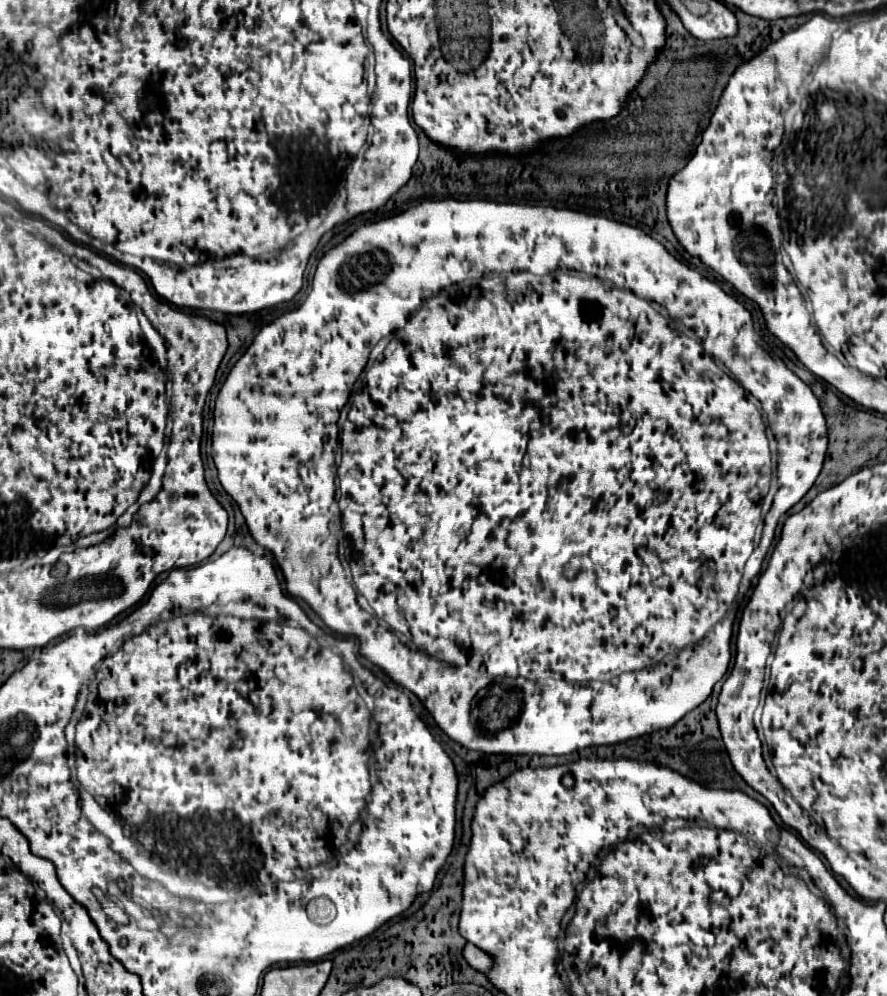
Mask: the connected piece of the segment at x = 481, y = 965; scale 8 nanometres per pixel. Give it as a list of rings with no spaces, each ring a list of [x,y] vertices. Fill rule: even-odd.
[[[467,944],[465,950],[463,950],[463,956],[469,962],[469,966],[473,966],[475,970],[481,970],[481,972],[487,972],[491,968],[491,964],[493,964],[491,956],[487,956],[487,952],[477,948],[475,944]]]

